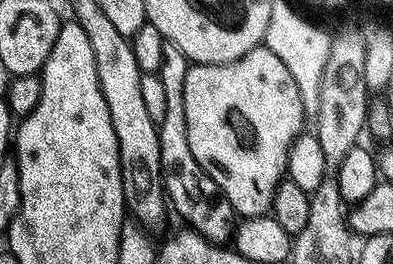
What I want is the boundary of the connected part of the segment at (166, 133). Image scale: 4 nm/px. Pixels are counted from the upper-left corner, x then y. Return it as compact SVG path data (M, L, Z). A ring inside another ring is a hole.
M165 43L165 54L161 54L161 66L157 73L161 78L161 86L165 89L165 114L157 120L161 142L163 187L170 203L174 207L175 204L179 207L180 214L191 223L188 225L192 229L203 229L208 240L219 242L227 231L227 235L232 231L237 216L227 201L222 198L216 199L215 208L211 208L207 200L217 196L215 183L213 178L209 178L209 174L205 174L205 170L201 170L201 166L193 158L193 150L189 150L189 134L185 122L185 74L189 74L191 65L192 61L188 60L185 54L181 54L177 46Z

